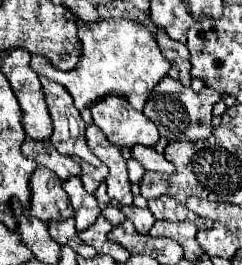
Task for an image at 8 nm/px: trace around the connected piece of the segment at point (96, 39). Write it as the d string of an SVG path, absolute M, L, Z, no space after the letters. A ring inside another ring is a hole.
M105 19L95 23L85 23L79 27L79 37L83 41L81 61L71 71L59 71L41 55L31 57L31 69L59 85L63 85L75 101L79 111L91 107L95 101L107 95L125 97L133 109L141 111L153 87L169 73L169 61L163 57L153 33L127 19Z

